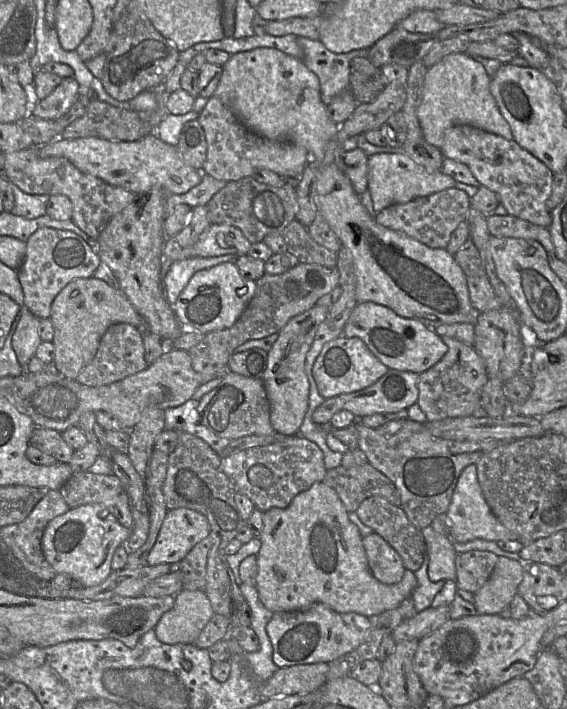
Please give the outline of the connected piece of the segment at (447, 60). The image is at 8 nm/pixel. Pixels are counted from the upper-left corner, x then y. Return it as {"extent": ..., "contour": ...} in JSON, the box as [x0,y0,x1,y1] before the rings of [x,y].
{"extent":[417,53,512,148],"contour":[[[466,53],[449,54],[428,68],[421,102],[417,108],[417,117],[425,140],[440,148],[445,131],[455,125],[470,125],[512,140],[510,125],[490,92],[490,80],[491,76],[484,66]]]}

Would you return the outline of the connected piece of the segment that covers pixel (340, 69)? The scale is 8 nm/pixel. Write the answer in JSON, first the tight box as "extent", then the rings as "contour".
{"extent":[297,36,369,106],"contour":[[[297,36],[297,41],[303,50],[303,63],[319,78],[321,100],[327,106],[335,96],[349,89],[349,68],[351,60],[356,57],[367,57],[369,52],[369,48],[361,48],[348,53],[335,53],[328,50],[320,40],[311,40]]]}

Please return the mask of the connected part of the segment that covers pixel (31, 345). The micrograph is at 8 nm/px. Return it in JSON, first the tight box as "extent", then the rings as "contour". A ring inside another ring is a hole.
{"extent":[12,306,42,372],"contour":[[[20,306],[19,321],[12,336],[12,348],[20,364],[26,367],[26,372],[27,364],[35,356],[42,342],[39,321],[40,318],[33,315],[25,306]]]}

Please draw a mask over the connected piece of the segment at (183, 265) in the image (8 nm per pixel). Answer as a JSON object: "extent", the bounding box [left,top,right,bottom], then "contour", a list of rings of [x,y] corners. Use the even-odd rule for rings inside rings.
{"extent":[163,254,237,305],"contour":[[[225,254],[221,256],[194,257],[174,261],[163,279],[169,303],[173,305],[176,302],[183,289],[196,272],[224,262],[235,261],[236,258],[237,256],[233,254]]]}

